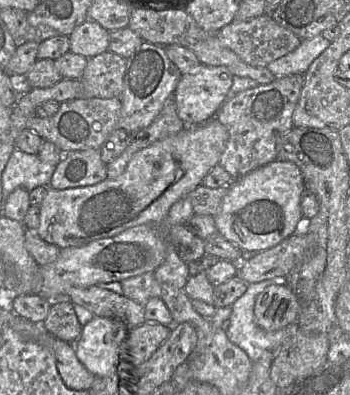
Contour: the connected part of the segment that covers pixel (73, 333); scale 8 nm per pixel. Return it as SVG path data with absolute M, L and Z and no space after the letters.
M70 302L51 305L49 314L41 325L49 334L69 344L74 344L82 332L82 326Z

